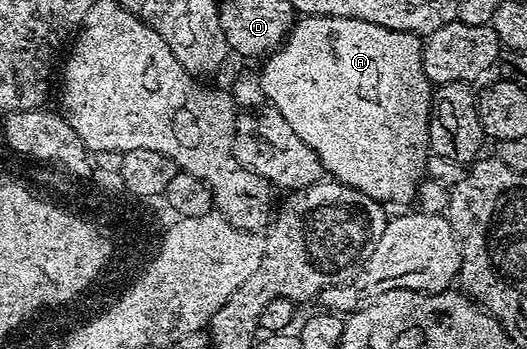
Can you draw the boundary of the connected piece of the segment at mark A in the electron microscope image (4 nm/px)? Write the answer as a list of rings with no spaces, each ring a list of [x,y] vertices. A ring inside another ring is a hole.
[[[305,17],[285,46],[264,60],[263,89],[271,95],[272,106],[307,141],[336,182],[354,187],[382,205],[413,203],[431,156],[431,84],[421,64],[422,50],[422,40],[406,31],[392,31],[362,19]]]

